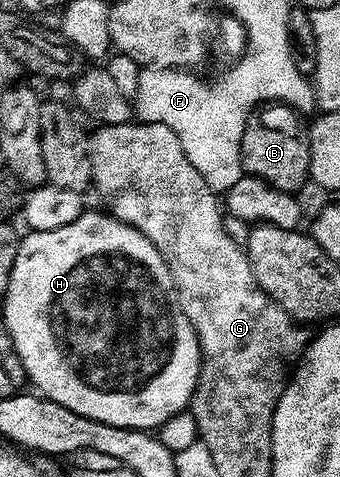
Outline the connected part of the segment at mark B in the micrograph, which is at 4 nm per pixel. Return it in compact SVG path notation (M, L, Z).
M268 106L249 116L248 124L242 134L242 142L238 145L238 158L244 163L245 173L264 181L269 187L283 194L298 191L304 183L307 185L310 180L308 174L308 134L305 125L300 125L300 120L301 117L287 106Z

